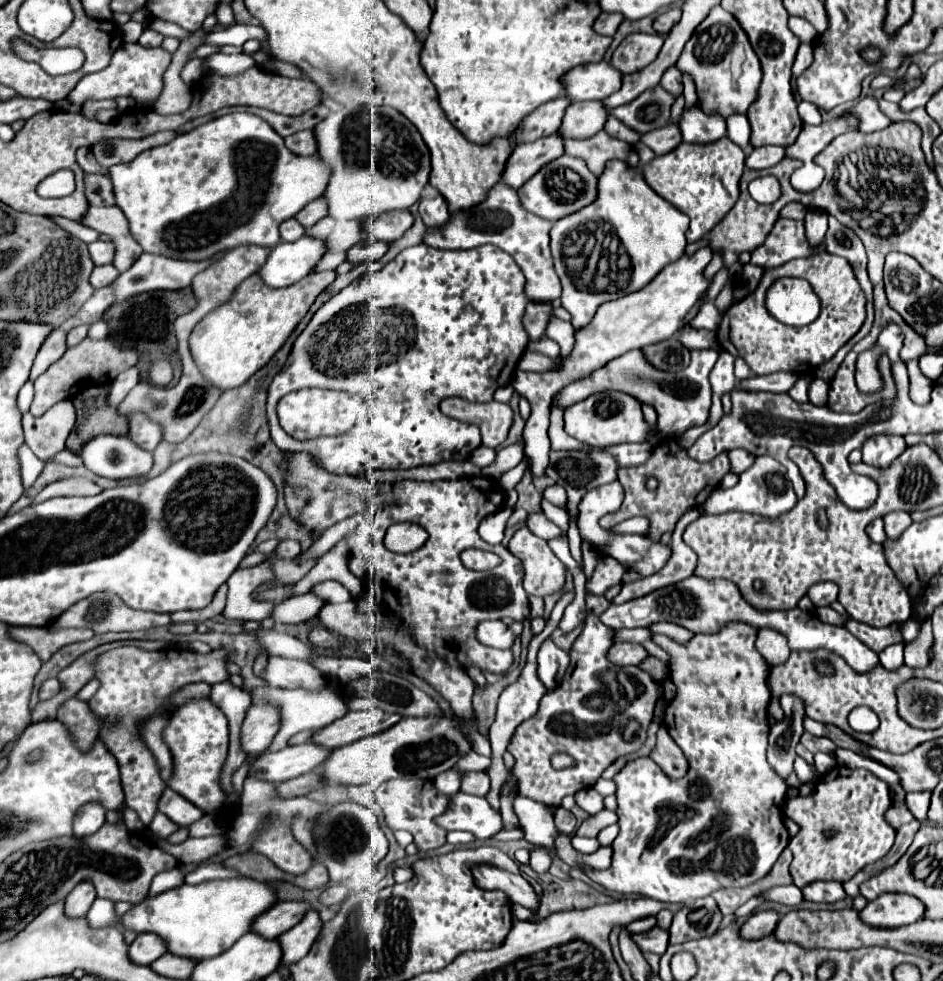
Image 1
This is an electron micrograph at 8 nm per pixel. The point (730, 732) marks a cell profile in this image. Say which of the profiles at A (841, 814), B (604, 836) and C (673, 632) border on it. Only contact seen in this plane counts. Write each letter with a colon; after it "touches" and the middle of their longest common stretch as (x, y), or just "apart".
A: touches (783, 807)
B: touches (617, 834)
C: touches (671, 637)

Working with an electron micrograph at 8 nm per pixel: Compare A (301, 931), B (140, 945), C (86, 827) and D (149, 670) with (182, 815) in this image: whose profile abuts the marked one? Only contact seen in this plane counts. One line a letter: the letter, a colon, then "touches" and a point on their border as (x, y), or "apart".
A: apart
B: apart
C: apart
D: touches (158, 798)

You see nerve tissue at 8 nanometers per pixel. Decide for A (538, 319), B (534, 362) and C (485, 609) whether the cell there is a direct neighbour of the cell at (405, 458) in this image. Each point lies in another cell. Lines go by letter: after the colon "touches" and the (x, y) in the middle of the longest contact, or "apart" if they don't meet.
A: touches (522, 322)
B: touches (520, 358)
C: touches (324, 466)

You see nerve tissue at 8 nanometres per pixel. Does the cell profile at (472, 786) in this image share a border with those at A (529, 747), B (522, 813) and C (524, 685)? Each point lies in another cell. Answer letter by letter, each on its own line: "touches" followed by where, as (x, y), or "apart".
A: apart
B: apart
C: touches (489, 784)

